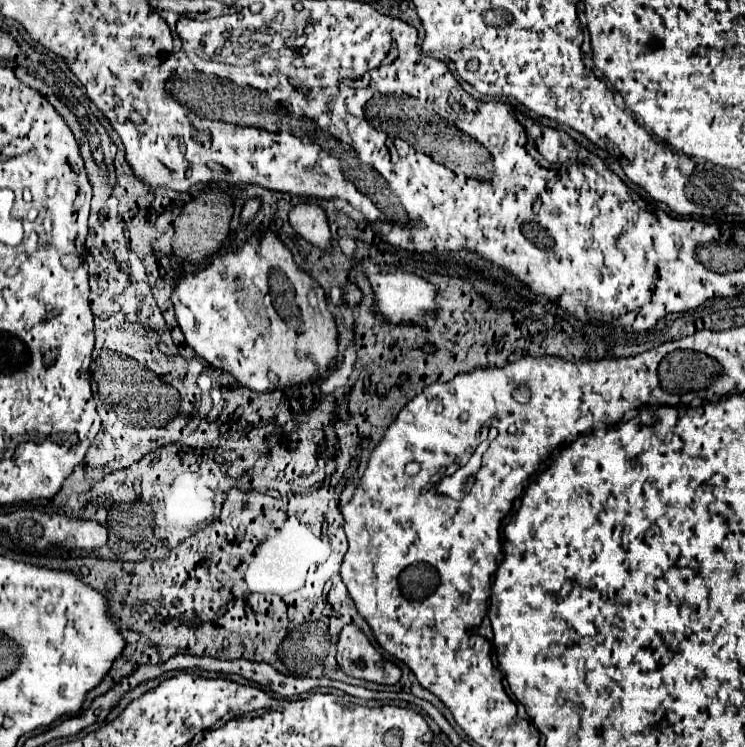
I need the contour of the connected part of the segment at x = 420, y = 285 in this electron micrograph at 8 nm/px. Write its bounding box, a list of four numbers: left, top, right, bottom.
[370,273,434,323]

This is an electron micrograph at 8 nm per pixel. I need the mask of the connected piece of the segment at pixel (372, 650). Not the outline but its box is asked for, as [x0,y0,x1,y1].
[336,625,402,685]

